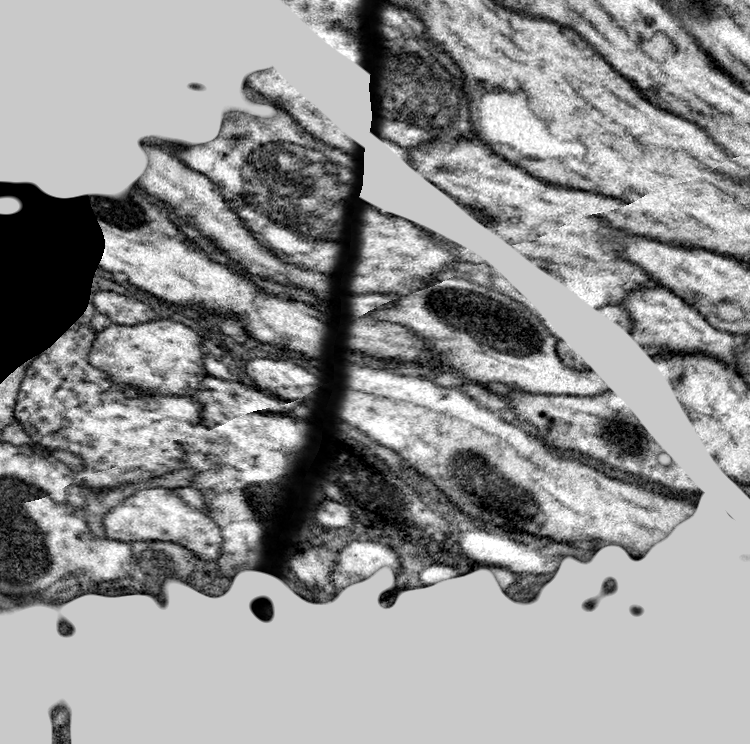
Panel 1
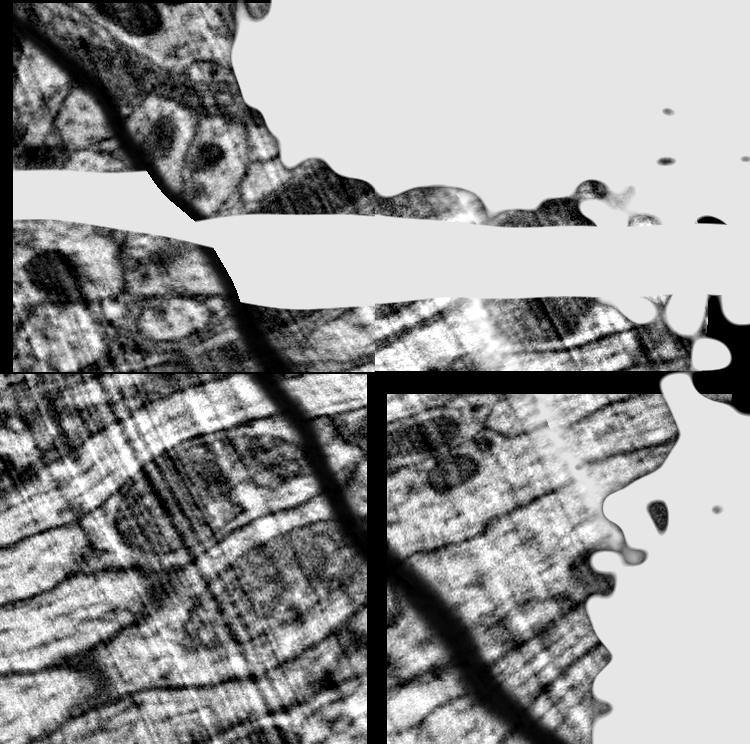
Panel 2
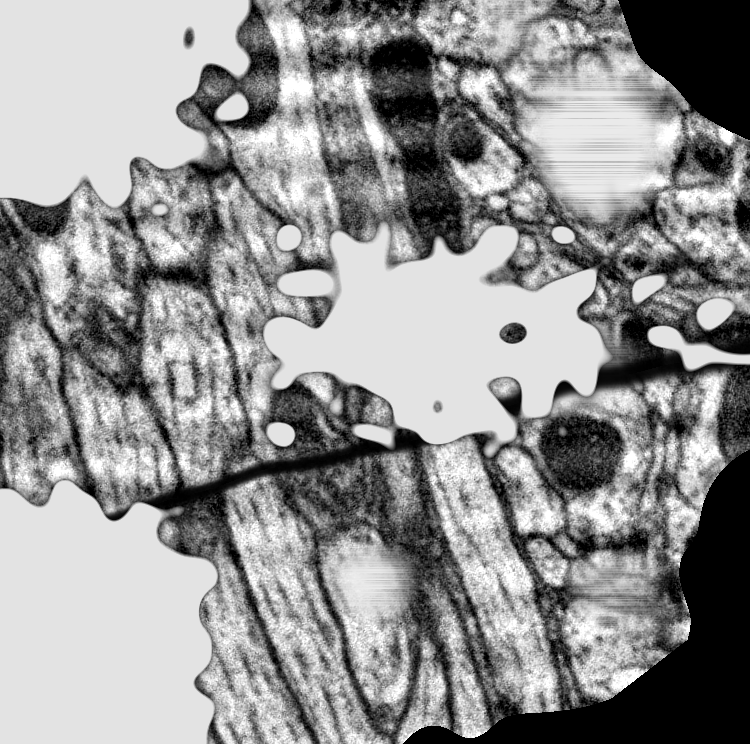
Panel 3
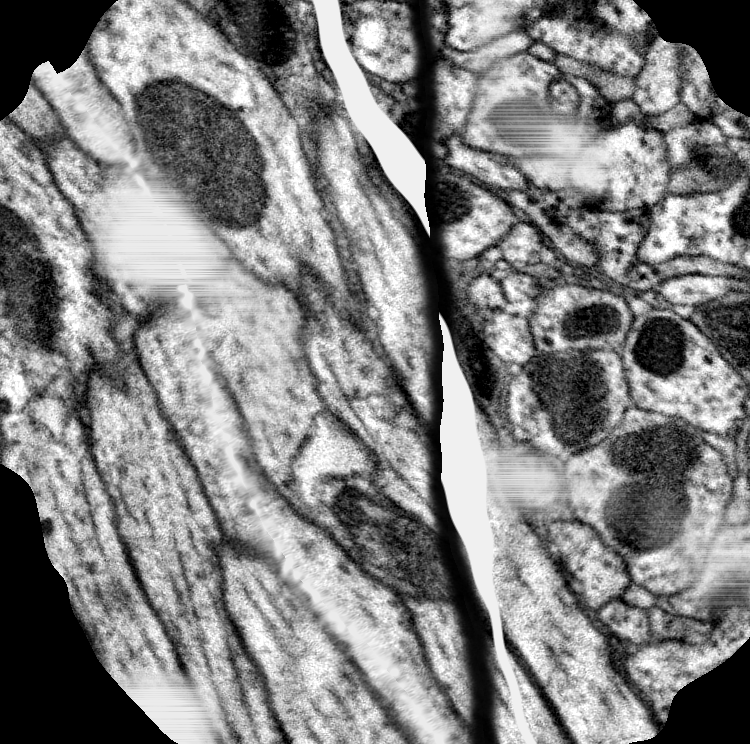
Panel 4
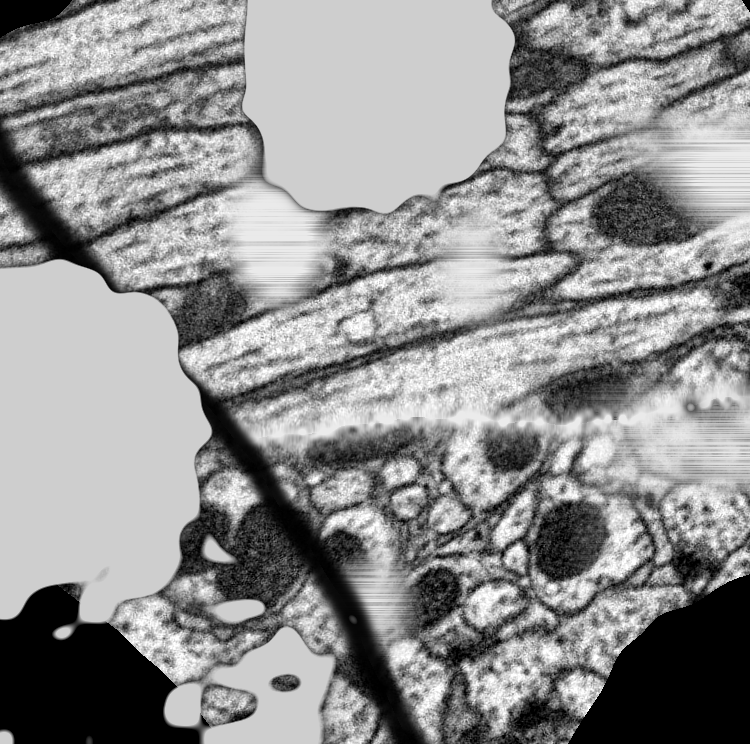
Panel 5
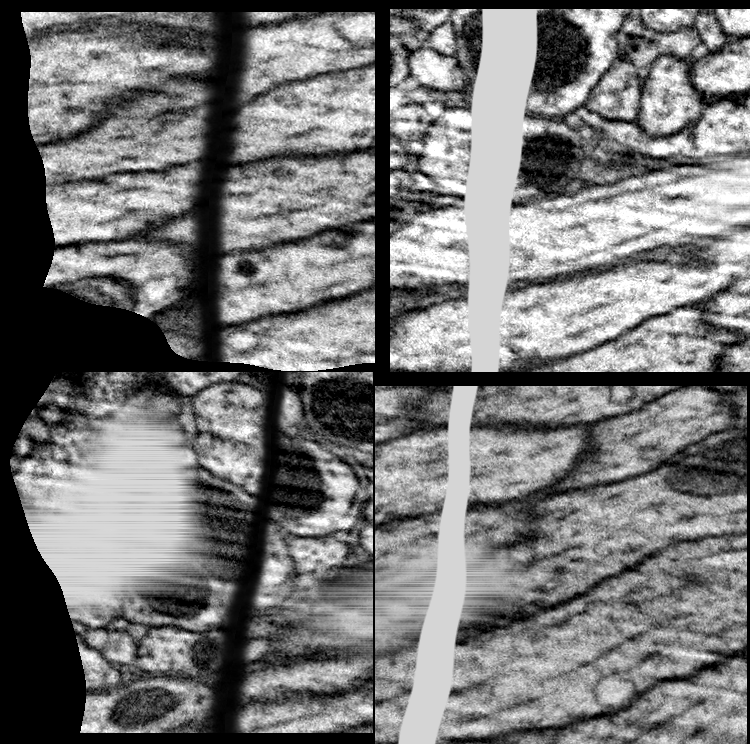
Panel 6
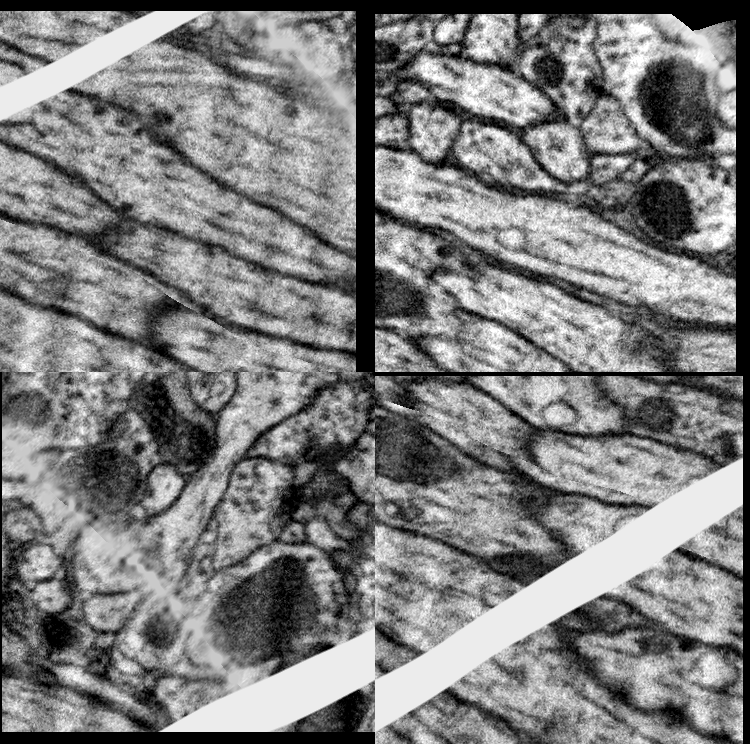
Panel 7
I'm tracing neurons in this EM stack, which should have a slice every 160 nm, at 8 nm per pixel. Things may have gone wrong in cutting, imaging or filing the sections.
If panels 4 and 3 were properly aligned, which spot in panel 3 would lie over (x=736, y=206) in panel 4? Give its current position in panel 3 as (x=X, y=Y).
(x=738, y=215)

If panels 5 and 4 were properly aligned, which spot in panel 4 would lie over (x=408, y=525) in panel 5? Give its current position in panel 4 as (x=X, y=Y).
(x=537, y=282)

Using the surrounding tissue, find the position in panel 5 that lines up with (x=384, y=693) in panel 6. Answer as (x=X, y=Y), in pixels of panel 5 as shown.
(x=167, y=31)

